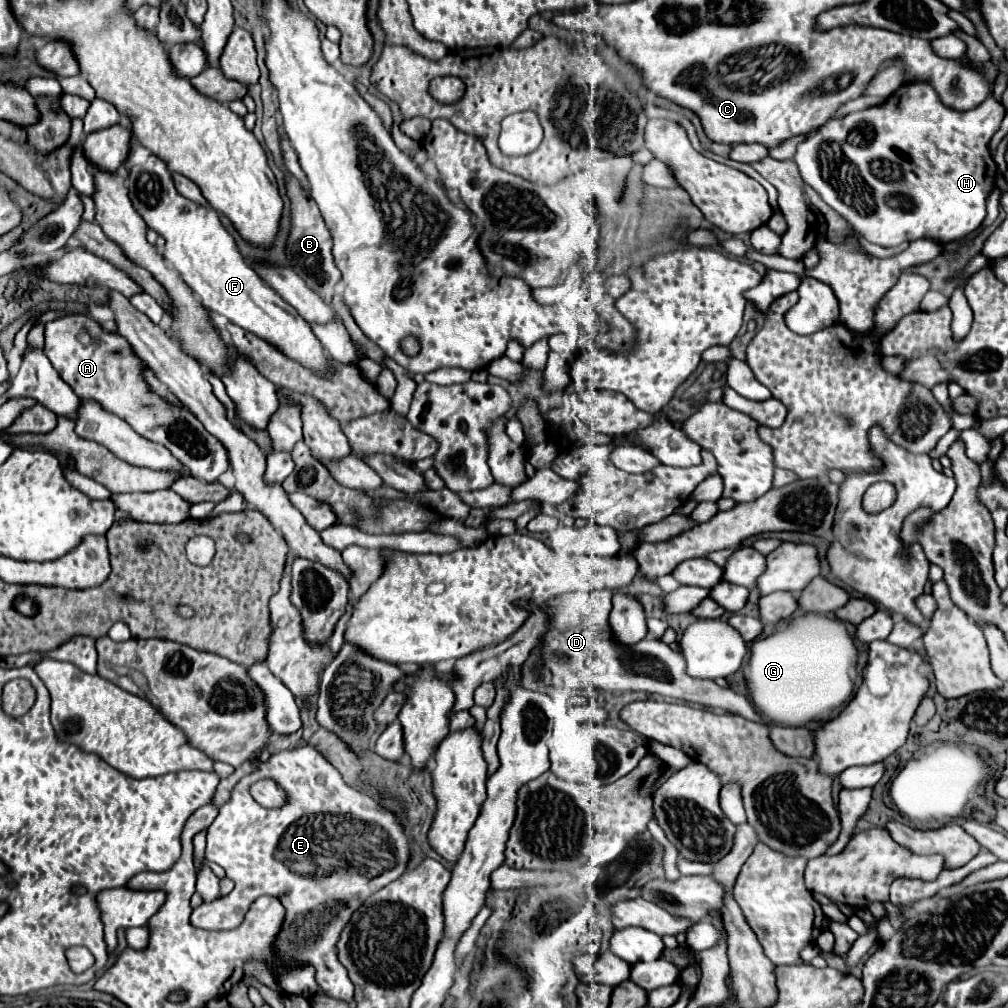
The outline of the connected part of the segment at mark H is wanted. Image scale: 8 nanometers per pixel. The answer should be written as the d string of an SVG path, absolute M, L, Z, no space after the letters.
M904 84L882 106L854 112L840 120L832 118L818 132L810 134L798 144L794 156L798 166L794 160L778 162L768 156L758 164L752 164L752 168L778 190L778 204L788 224L780 238L782 242L778 254L800 260L808 250L814 248L818 240L818 220L804 204L804 180L822 196L828 206L846 218L852 228L872 244L898 246L902 242L920 238L946 244L946 240L966 236L966 232L978 228L978 224L982 224L986 218L986 198L992 192L998 174L988 144L994 132L1000 128L1004 114L1004 106L998 104L994 96L970 112L958 112L940 104L938 94L930 84Z

